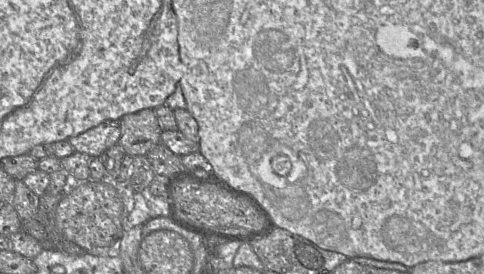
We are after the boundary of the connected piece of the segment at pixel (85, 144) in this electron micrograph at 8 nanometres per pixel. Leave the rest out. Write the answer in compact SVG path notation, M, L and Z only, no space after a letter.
M121 119L107 120L68 139L76 151L91 157L100 157L108 148L119 143Z

